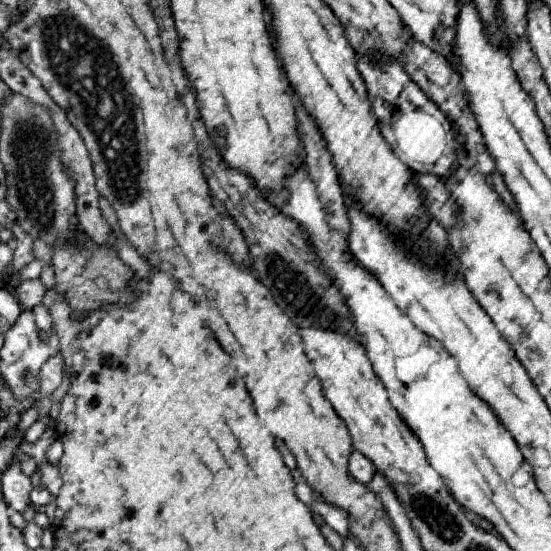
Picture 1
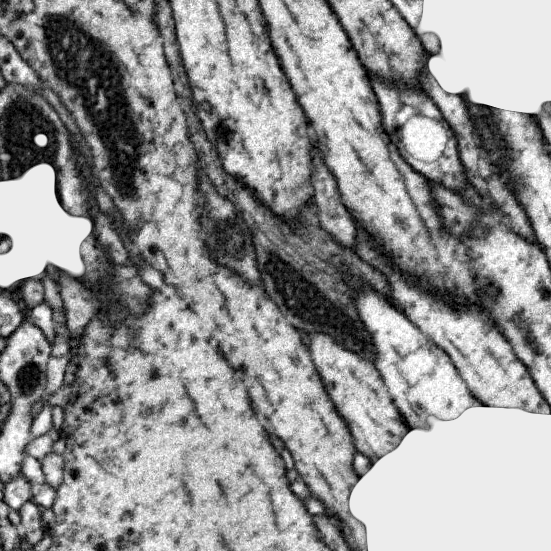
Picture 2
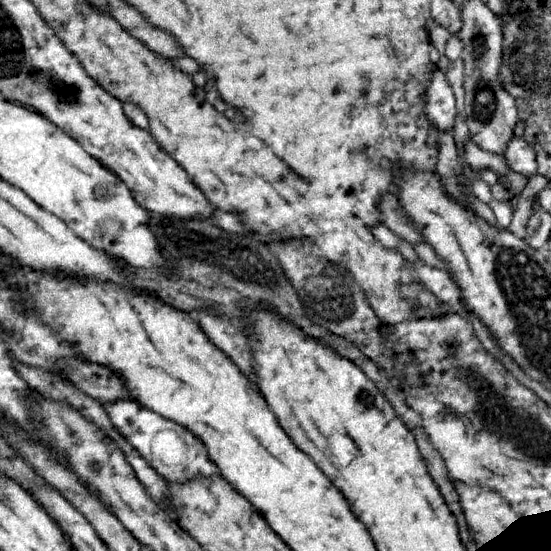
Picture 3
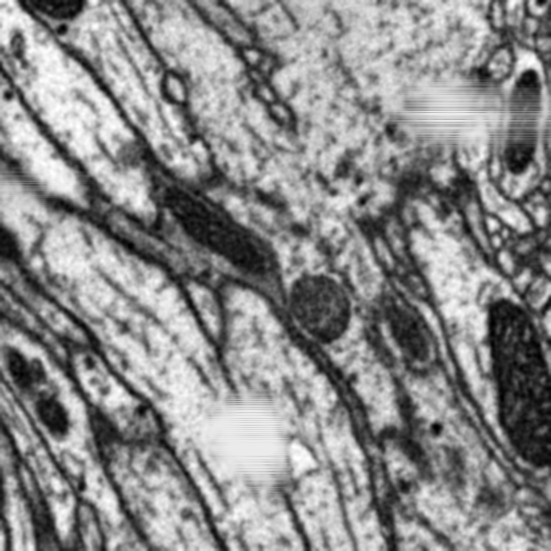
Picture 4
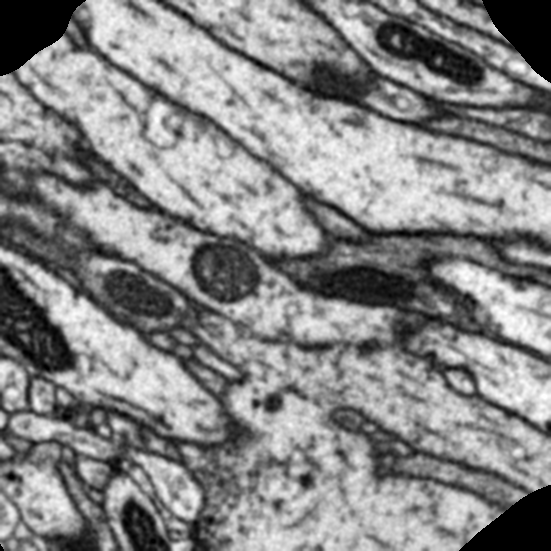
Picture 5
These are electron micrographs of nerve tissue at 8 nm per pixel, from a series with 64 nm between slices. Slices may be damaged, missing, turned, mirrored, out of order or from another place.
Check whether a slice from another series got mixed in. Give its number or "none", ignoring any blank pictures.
none

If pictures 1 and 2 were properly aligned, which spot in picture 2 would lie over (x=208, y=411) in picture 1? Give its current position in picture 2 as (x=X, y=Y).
(x=208, y=411)

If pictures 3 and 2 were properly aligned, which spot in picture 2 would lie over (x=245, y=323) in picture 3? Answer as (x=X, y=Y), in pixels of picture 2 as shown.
(x=318, y=238)

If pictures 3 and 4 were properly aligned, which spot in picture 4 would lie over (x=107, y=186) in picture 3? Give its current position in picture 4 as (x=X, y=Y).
(x=133, y=148)

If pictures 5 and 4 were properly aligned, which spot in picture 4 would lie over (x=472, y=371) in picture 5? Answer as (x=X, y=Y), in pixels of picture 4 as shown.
(x=156, y=92)

